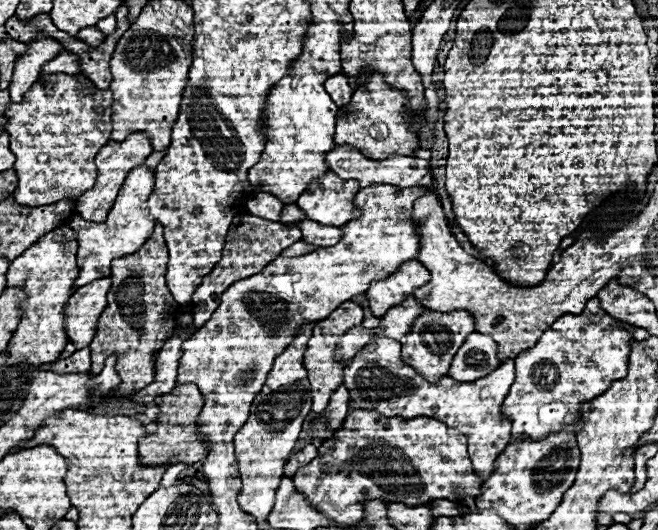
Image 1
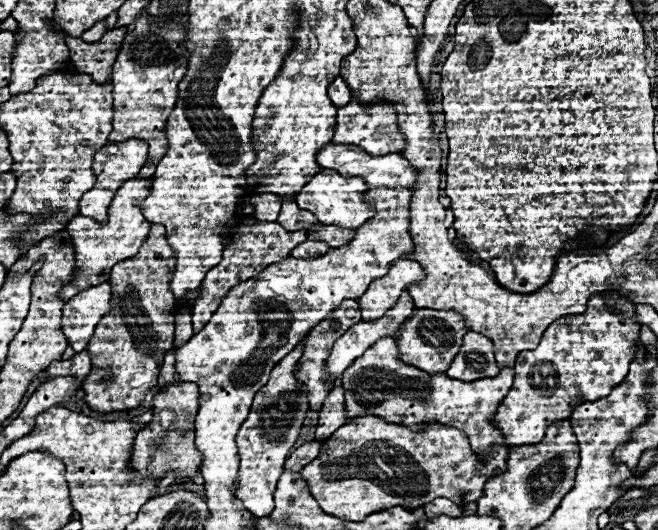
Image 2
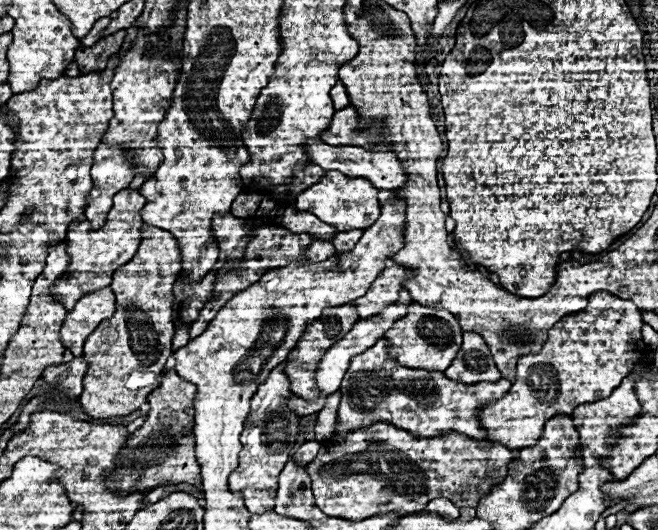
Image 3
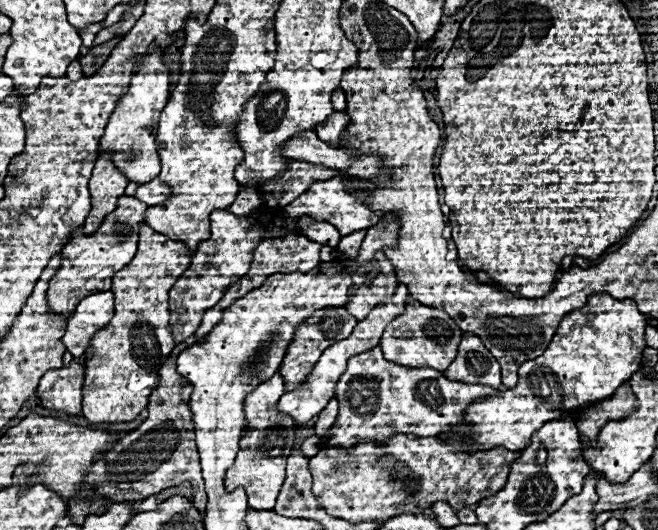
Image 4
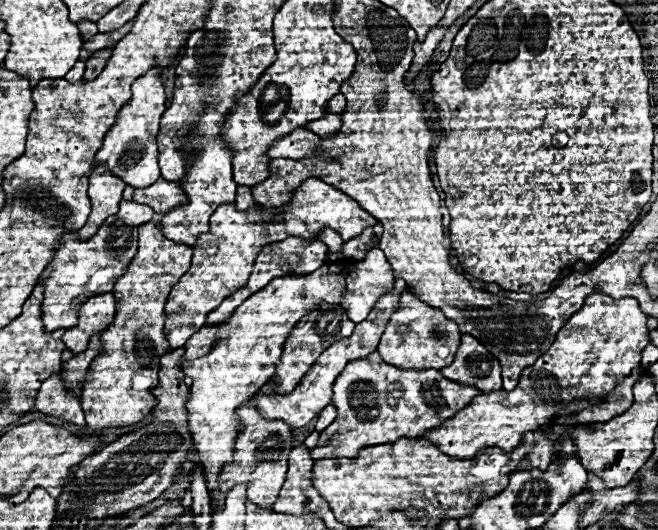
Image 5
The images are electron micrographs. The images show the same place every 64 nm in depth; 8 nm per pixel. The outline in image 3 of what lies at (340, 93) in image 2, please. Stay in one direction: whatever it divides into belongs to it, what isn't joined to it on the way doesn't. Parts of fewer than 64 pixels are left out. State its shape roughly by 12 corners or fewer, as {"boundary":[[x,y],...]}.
{"boundary":[[342,82],[330,90],[336,110],[350,104]]}

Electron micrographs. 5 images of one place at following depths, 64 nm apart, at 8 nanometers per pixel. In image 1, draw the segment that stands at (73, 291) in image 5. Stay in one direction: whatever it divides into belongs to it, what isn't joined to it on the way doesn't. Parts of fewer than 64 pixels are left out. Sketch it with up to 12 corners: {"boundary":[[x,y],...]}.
{"boundary":[[138,164],[108,220],[70,218],[78,240],[74,290],[110,274],[112,258],[136,252],[156,220],[142,204],[154,170]]}

